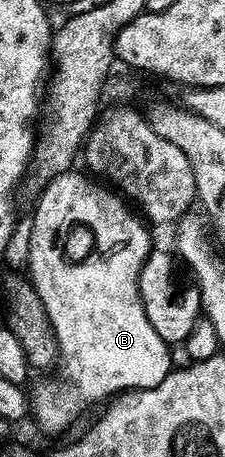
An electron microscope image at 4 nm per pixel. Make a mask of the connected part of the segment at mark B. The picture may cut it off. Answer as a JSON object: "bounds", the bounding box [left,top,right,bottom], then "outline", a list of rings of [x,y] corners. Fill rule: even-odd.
{"bounds":[28,173,172,434],"outline":[[[74,173],[61,174],[41,189],[39,194],[42,195],[39,196],[38,207],[34,210],[34,223],[30,226],[28,277],[44,304],[44,312],[48,312],[50,323],[54,325],[60,371],[66,377],[50,378],[47,382],[40,383],[34,394],[32,390],[28,398],[32,418],[34,414],[39,428],[50,434],[68,429],[93,402],[100,402],[106,397],[109,399],[128,390],[152,388],[160,384],[160,380],[164,380],[164,376],[168,376],[172,369],[171,347],[158,335],[156,328],[148,324],[138,287],[144,260],[152,249],[151,227],[139,217],[135,207],[109,185],[95,180],[89,173]],[[73,226],[87,226],[94,233],[94,251],[79,262],[69,262],[66,259],[66,237]]]}

